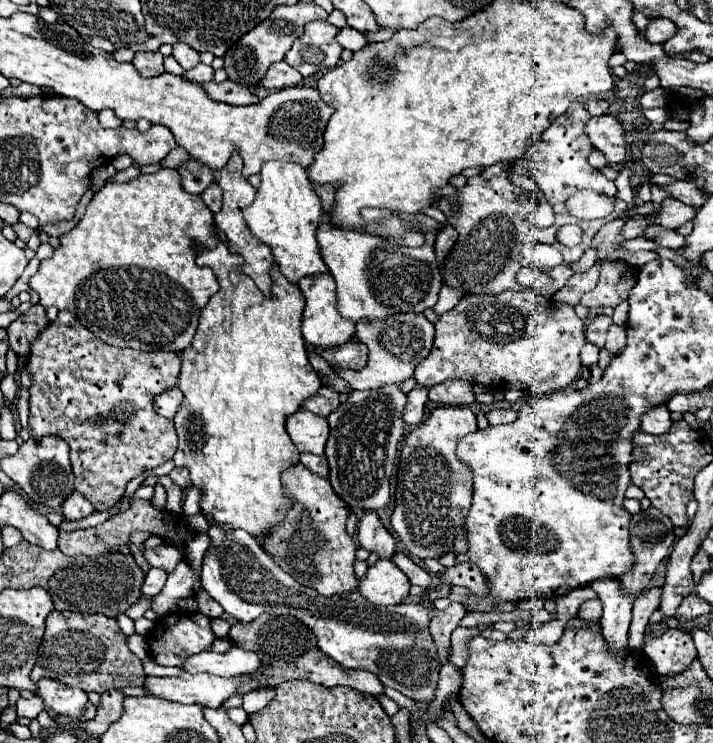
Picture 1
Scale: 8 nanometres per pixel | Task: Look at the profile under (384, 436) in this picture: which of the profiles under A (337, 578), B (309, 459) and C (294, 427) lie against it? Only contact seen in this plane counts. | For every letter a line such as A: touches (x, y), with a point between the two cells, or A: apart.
A: touches (338, 495)
B: touches (328, 464)
C: touches (328, 435)

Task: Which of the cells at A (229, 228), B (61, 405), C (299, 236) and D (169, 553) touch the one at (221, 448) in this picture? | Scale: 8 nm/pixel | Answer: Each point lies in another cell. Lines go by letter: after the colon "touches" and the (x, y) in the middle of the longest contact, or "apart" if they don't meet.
A: touches (243, 264)
B: touches (177, 438)
C: touches (283, 274)
D: apart

